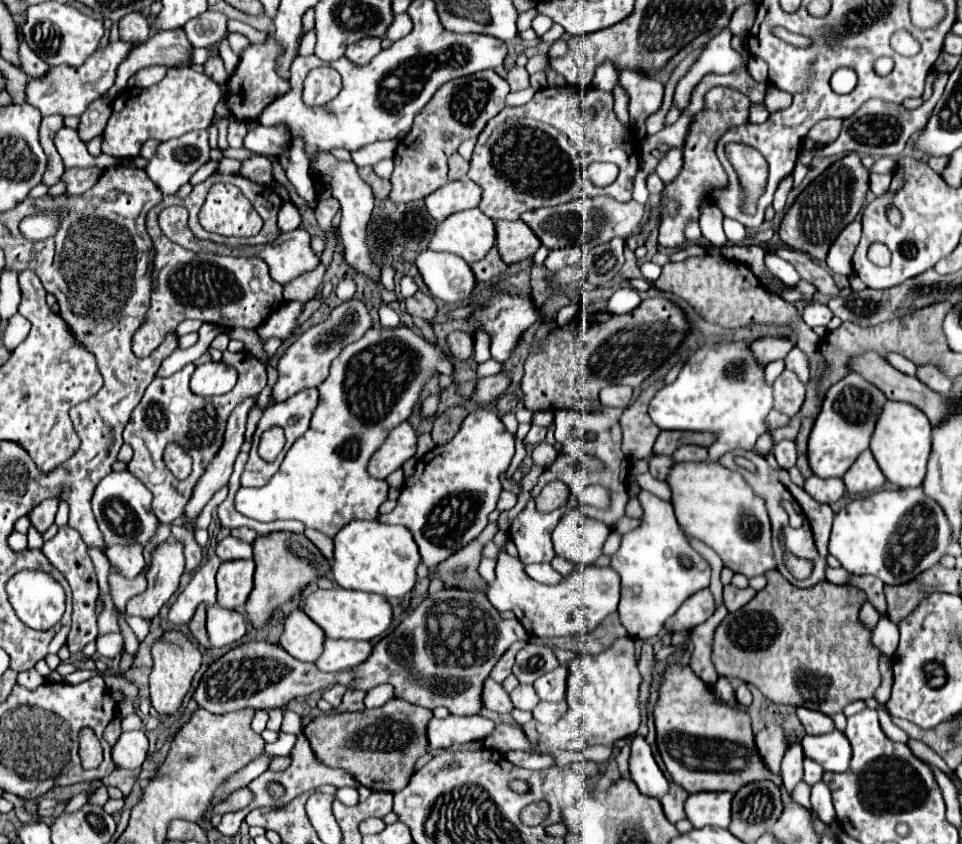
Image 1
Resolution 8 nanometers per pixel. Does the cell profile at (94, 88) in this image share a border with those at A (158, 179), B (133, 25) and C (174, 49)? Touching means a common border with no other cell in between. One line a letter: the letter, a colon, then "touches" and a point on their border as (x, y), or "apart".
A: apart
B: touches (127, 42)
C: touches (116, 70)

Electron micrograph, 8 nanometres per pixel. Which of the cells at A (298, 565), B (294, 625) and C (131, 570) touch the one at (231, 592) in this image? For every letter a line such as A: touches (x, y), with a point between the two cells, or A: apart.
A: touches (253, 581)
B: apart
C: apart

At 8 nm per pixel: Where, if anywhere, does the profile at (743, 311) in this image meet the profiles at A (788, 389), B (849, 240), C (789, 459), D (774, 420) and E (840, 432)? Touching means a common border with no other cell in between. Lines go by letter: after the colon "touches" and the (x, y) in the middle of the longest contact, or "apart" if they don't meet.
A: touches (803, 402)
B: apart
C: touches (784, 439)
D: touches (781, 426)
E: touches (820, 406)

